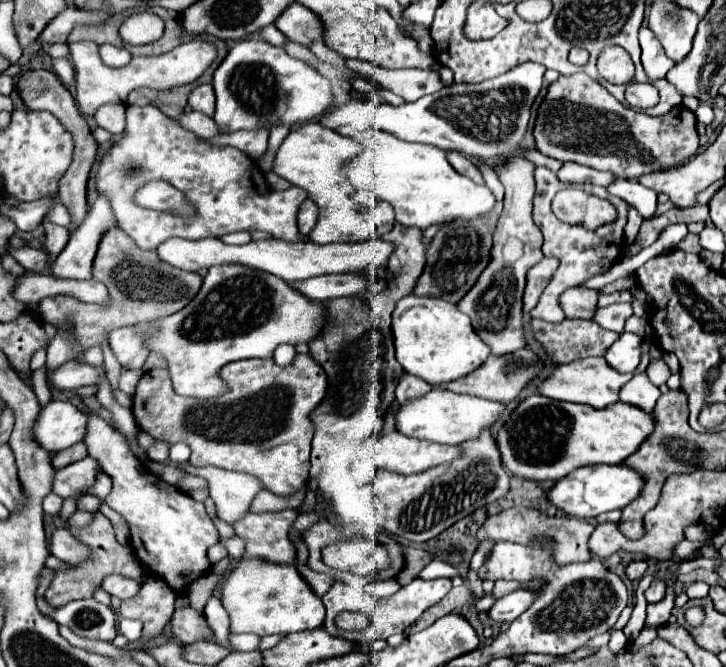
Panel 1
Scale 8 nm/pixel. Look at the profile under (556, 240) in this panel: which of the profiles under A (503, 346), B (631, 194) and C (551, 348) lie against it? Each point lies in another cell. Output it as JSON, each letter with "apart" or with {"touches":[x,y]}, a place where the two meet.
{"A":{"touches":[532,215]},"B":{"touches":[616,196]},"C":{"touches":[547,320]}}

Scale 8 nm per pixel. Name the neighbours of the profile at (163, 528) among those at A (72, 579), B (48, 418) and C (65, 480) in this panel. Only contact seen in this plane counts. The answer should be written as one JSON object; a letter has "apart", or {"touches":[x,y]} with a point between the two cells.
{"A":{"touches":[137,559]},"B":{"touches":[85,422]},"C":{"touches":[95,460]}}

